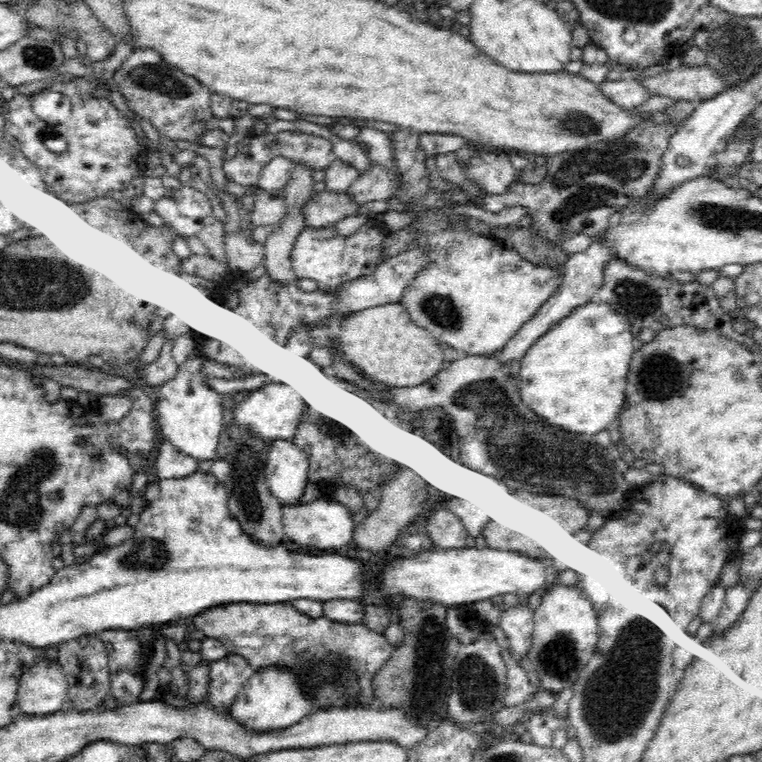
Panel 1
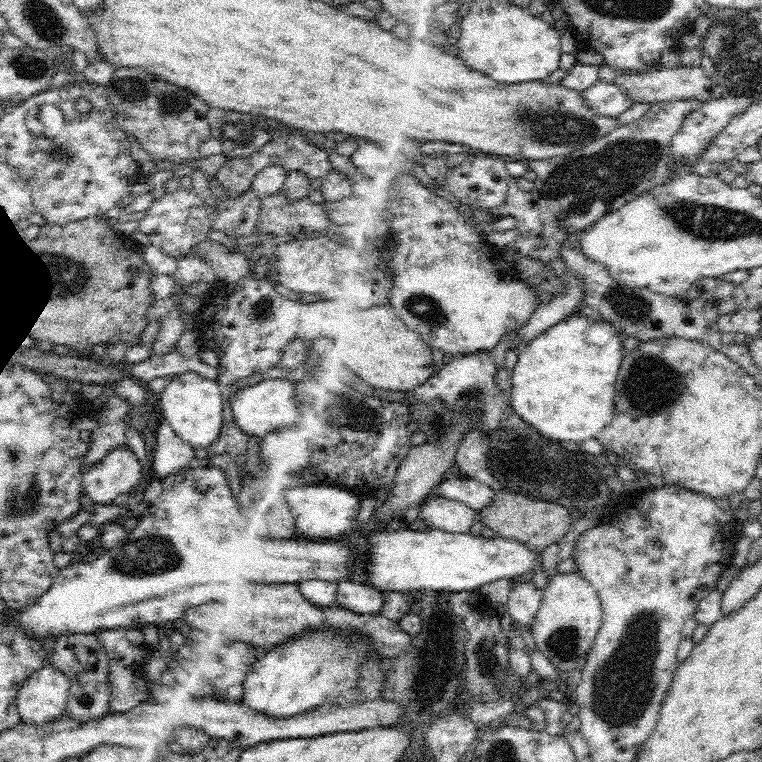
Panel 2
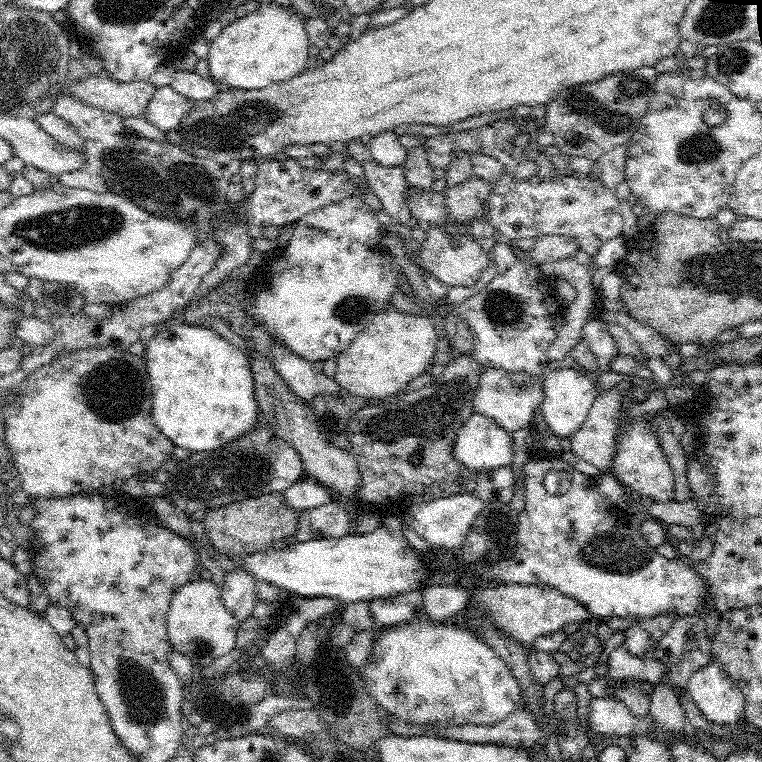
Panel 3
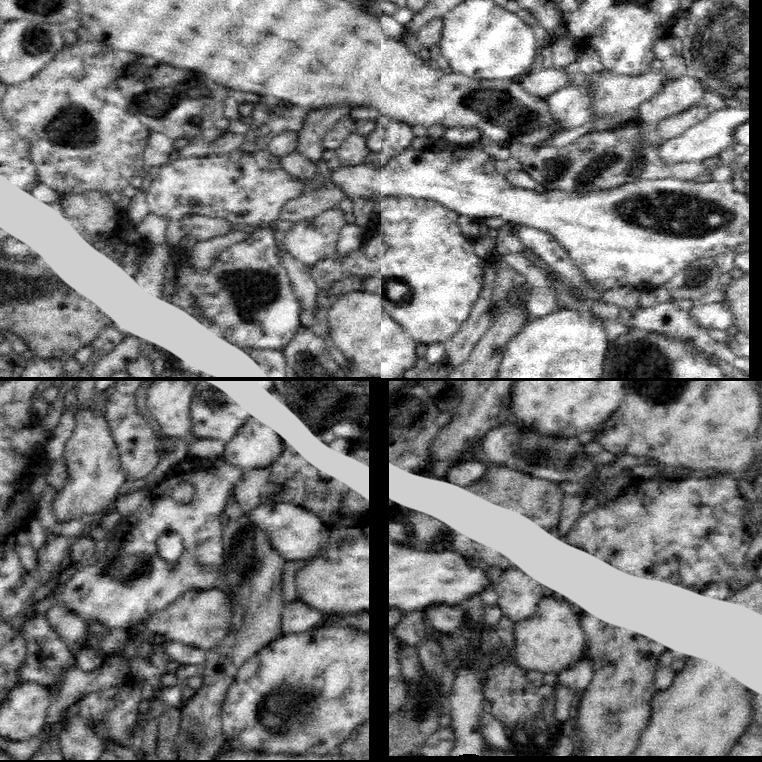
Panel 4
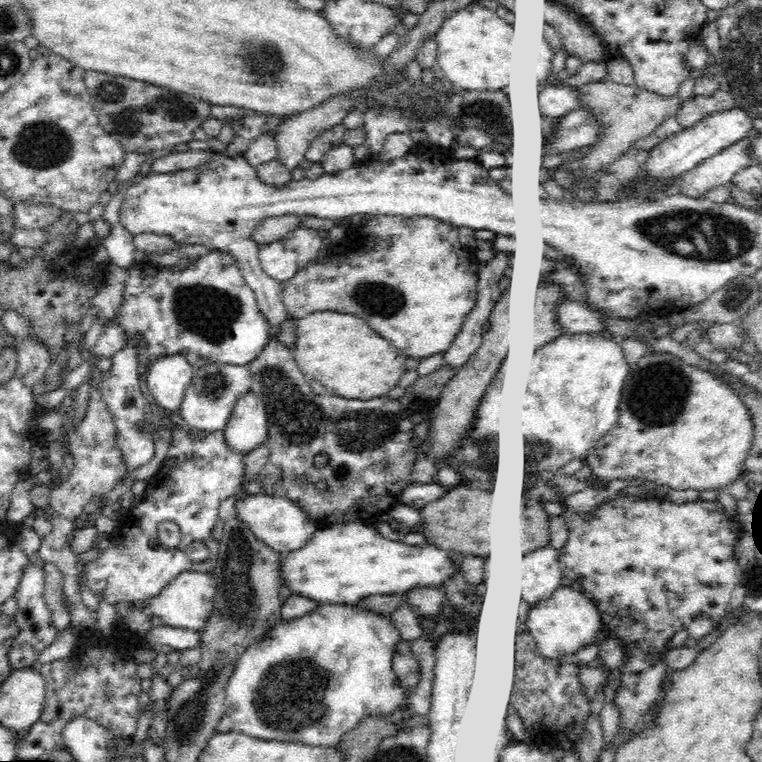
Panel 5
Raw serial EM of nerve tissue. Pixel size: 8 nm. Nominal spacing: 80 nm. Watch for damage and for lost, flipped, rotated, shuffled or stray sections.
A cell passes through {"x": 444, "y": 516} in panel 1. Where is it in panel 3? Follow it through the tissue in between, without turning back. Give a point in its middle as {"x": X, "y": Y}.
{"x": 331, "y": 520}

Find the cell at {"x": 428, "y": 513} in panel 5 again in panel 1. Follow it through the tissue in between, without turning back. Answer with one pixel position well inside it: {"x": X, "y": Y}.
{"x": 561, "y": 517}

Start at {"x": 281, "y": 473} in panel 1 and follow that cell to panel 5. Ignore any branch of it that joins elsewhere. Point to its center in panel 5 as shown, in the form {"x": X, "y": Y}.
{"x": 247, "y": 430}

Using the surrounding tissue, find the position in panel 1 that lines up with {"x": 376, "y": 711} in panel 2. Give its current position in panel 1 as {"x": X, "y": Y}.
{"x": 368, "y": 726}

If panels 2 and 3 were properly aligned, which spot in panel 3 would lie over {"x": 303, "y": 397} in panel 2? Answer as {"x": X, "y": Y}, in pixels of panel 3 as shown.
{"x": 459, "y": 390}

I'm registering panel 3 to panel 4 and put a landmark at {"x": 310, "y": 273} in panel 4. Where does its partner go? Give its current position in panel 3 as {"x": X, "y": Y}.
{"x": 460, "y": 293}

